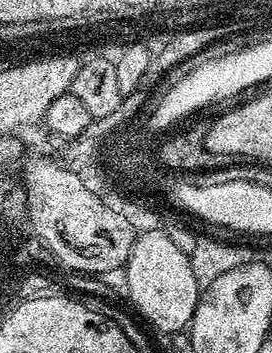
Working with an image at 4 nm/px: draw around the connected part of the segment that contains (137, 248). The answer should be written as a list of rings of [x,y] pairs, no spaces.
[[[163,229],[142,231],[134,240],[122,275],[124,274],[124,282],[128,285],[128,298],[133,306],[131,309],[153,331],[156,329],[160,334],[176,334],[179,330],[180,333],[187,331],[191,326],[202,289],[202,282],[196,279],[192,261],[190,255],[182,252],[182,248],[178,248],[178,244],[174,244],[174,240],[170,240]]]

